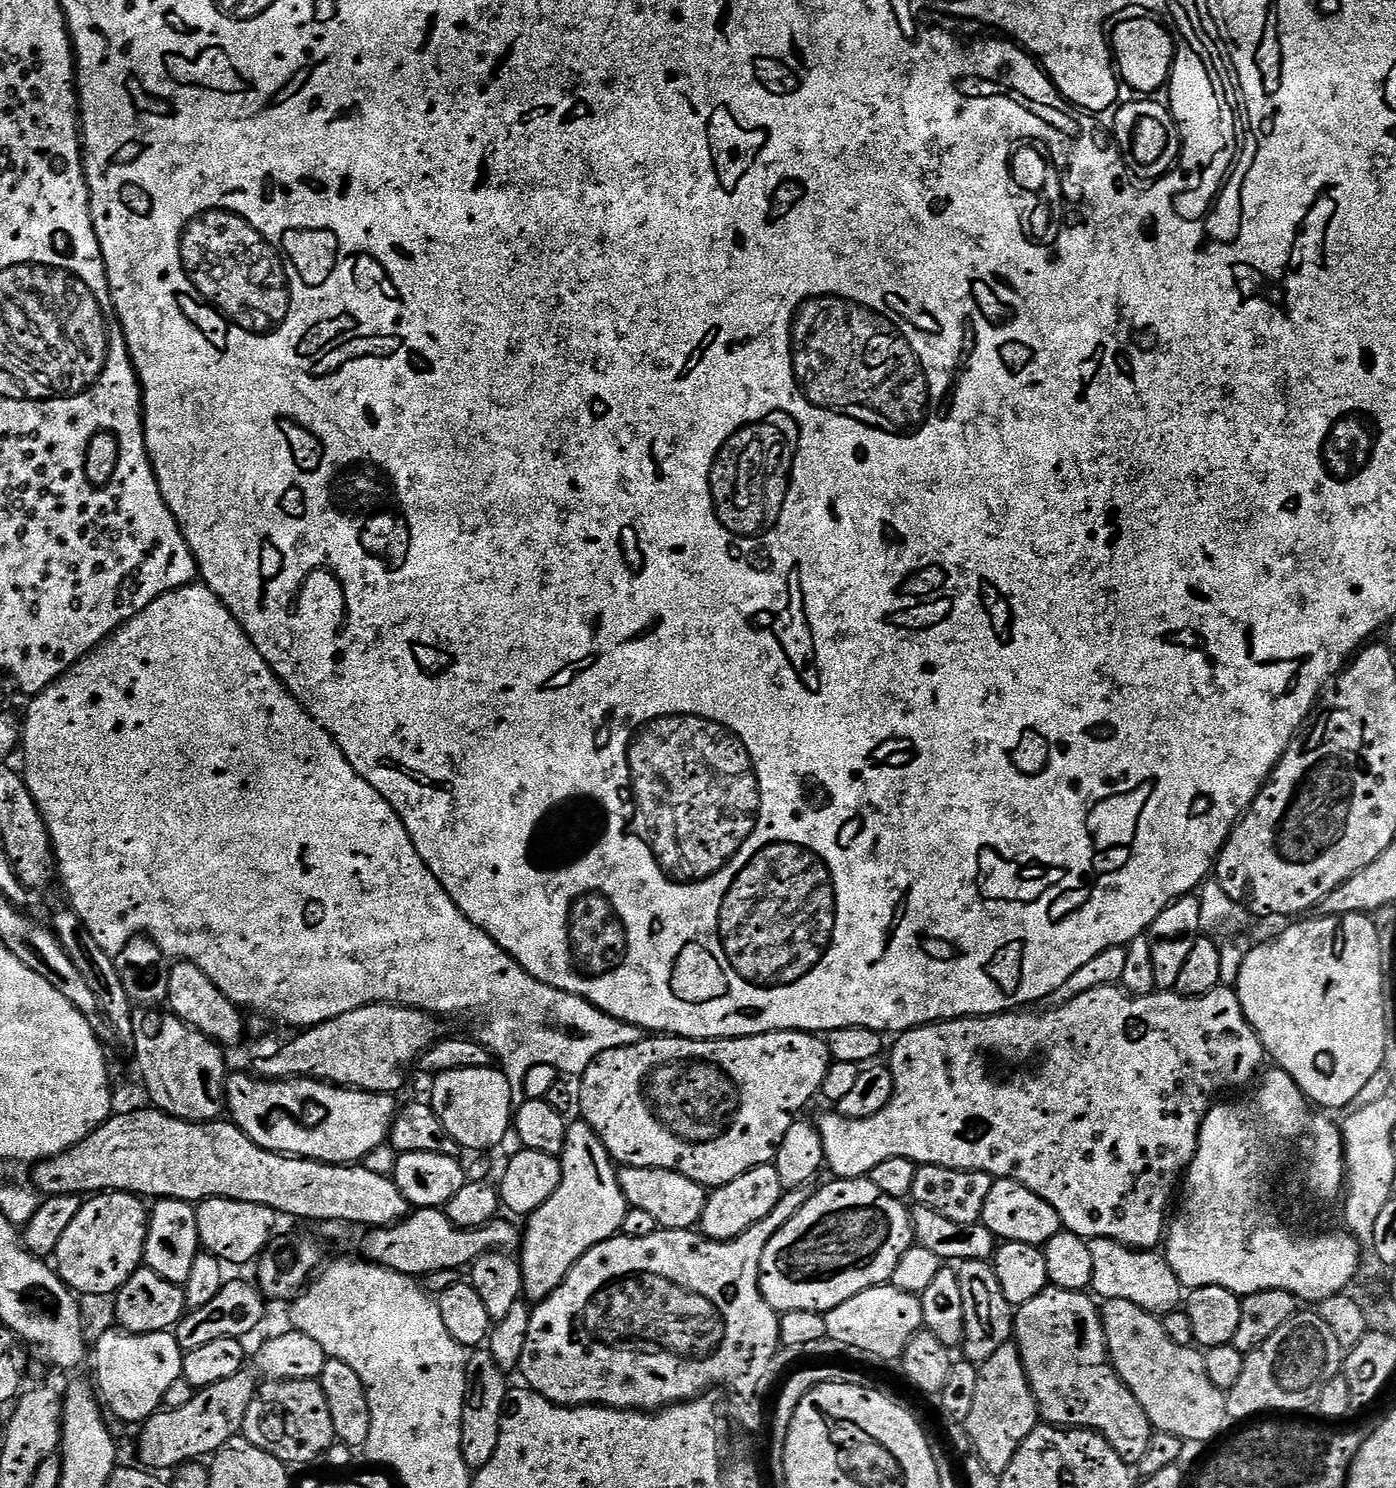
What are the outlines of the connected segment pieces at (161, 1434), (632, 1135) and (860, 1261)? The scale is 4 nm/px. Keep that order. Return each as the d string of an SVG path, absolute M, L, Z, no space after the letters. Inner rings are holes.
M245 1370L234 1374L234 1378L219 1380L217 1384L211 1384L208 1388L201 1388L193 1395L192 1400L186 1406L181 1408L168 1408L153 1416L146 1422L148 1437L140 1444L139 1463L148 1470L163 1472L162 1470L170 1468L176 1470L181 1465L189 1462L200 1462L205 1458L211 1457L230 1442L230 1438L241 1435L244 1431L246 1422L246 1410L250 1410L250 1402L258 1391L257 1381L252 1381L253 1373Z
M767 1032L757 1036L733 1036L727 1040L685 1040L667 1034L655 1038L645 1038L634 1046L622 1046L614 1050L606 1050L592 1063L584 1075L582 1082L582 1119L602 1138L606 1150L612 1155L617 1165L646 1166L647 1168L669 1168L675 1172L686 1174L694 1182L703 1184L705 1189L715 1190L723 1184L734 1182L742 1174L754 1170L763 1164L772 1164L776 1159L776 1151L782 1146L782 1138L786 1138L786 1130L790 1130L793 1120L815 1096L821 1095L824 1079L828 1073L830 1051L827 1043L819 1035L811 1032Z
M836 1178L831 1182L833 1184L826 1185L825 1188L820 1189L814 1196L809 1195L805 1199L804 1205L798 1210L798 1214L794 1214L794 1218L790 1218L790 1222L786 1222L786 1226L782 1226L782 1230L778 1230L778 1234L774 1234L774 1238L770 1238L770 1242L762 1254L760 1289L766 1298L766 1302L770 1302L770 1306L778 1314L793 1312L794 1310L810 1310L811 1312L823 1314L834 1310L834 1306L842 1306L842 1302L854 1298L854 1294L862 1294L862 1290L887 1285L894 1274L894 1266L898 1266L902 1254L906 1254L906 1250L913 1247L912 1218L909 1209L901 1201L882 1194L882 1190L878 1190L878 1186L874 1186L871 1178L861 1178L858 1180L841 1180Z

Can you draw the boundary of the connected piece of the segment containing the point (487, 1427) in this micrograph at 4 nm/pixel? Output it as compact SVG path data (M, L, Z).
M476 1350L468 1358L468 1396L464 1399L462 1414L462 1456L469 1469L479 1470L494 1458L494 1450L498 1450L498 1434L500 1420L506 1411L509 1377L500 1369L491 1352Z

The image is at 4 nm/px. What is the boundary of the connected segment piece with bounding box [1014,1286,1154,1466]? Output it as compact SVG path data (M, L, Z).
M1049 1286L1030 1298L1030 1302L1019 1305L1014 1312L1014 1343L1020 1349L1039 1415L1047 1423L1069 1430L1083 1428L1099 1432L1129 1466L1139 1465L1142 1454L1146 1454L1146 1446L1150 1446L1154 1429L1146 1410L1120 1381L1120 1375L1110 1363L1102 1312L1087 1291L1071 1292Z

